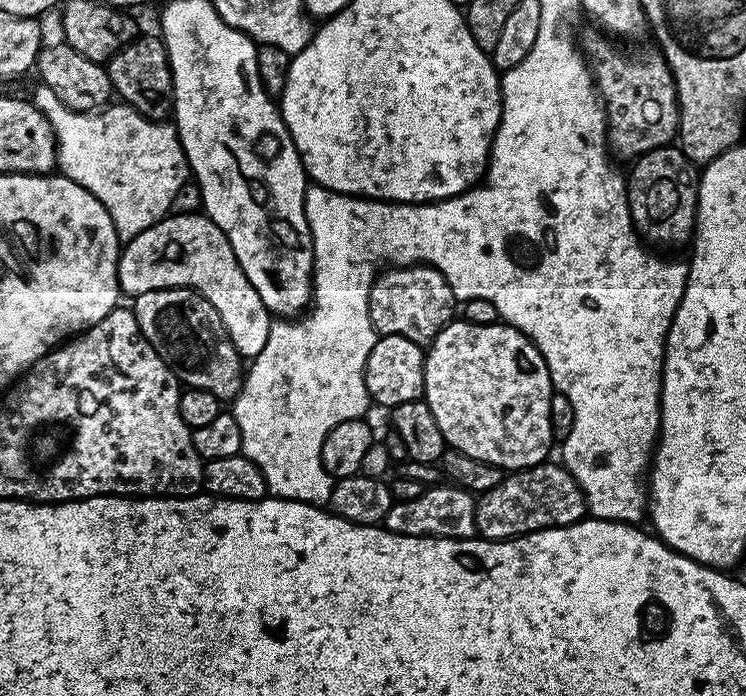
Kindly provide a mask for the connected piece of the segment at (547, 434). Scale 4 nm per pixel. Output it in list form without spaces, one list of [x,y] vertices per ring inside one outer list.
[[[453,318],[444,327],[432,343],[427,345],[424,357],[424,395],[422,397],[434,414],[434,419],[438,422],[438,430],[442,430],[444,443],[449,448],[456,448],[462,454],[470,454],[470,458],[478,458],[487,464],[493,464],[505,470],[519,470],[521,468],[532,468],[536,464],[543,464],[549,459],[548,451],[554,448],[554,437],[550,426],[550,402],[554,395],[552,379],[548,373],[546,362],[542,354],[534,345],[527,340],[516,328],[511,328],[509,324],[497,322],[490,326],[478,326],[471,324],[469,320],[463,318]]]

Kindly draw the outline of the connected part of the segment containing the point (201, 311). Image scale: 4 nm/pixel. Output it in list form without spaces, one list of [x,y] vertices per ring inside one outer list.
[[[159,288],[135,297],[134,311],[142,334],[150,342],[150,346],[154,346],[156,353],[171,366],[172,373],[180,379],[181,385],[210,390],[210,394],[217,396],[221,402],[235,401],[236,395],[244,388],[246,364],[234,342],[230,342],[230,334],[218,310],[214,310],[214,306],[206,302],[206,298],[202,298],[191,288]]]

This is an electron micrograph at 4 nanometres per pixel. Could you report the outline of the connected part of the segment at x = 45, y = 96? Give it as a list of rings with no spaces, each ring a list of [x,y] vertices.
[[[43,86],[37,89],[36,93],[31,93],[30,99],[36,109],[52,123],[59,171],[78,182],[78,186],[90,190],[102,202],[115,224],[115,232],[121,243],[128,243],[171,211],[172,202],[190,178],[188,159],[185,158],[180,136],[173,123],[148,120],[141,112],[123,102],[109,103],[95,112],[75,112],[73,108],[58,102],[54,90]]]

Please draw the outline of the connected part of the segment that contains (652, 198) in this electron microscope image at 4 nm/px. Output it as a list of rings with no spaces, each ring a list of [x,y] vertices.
[[[678,146],[650,150],[635,157],[633,164],[636,165],[632,173],[629,171],[626,176],[628,209],[632,215],[632,225],[640,233],[641,240],[649,245],[657,244],[652,245],[657,249],[687,245],[696,231],[700,185],[697,165],[688,160]]]

